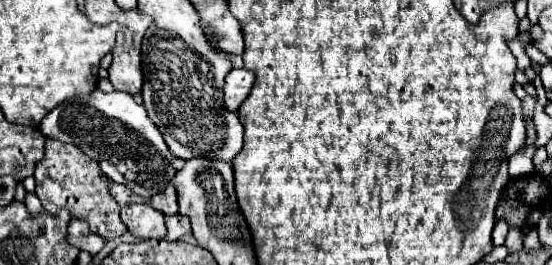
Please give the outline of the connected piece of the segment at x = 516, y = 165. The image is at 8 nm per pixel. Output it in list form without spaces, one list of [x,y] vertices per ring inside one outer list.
[[[524,141],[524,145],[520,147],[520,151],[514,153],[514,155],[510,155],[508,163],[510,163],[510,177],[512,179],[514,177],[524,177],[524,175],[528,175],[528,173],[534,171],[534,165],[532,165],[534,151],[536,151],[536,145],[534,143],[530,145],[528,141]]]

